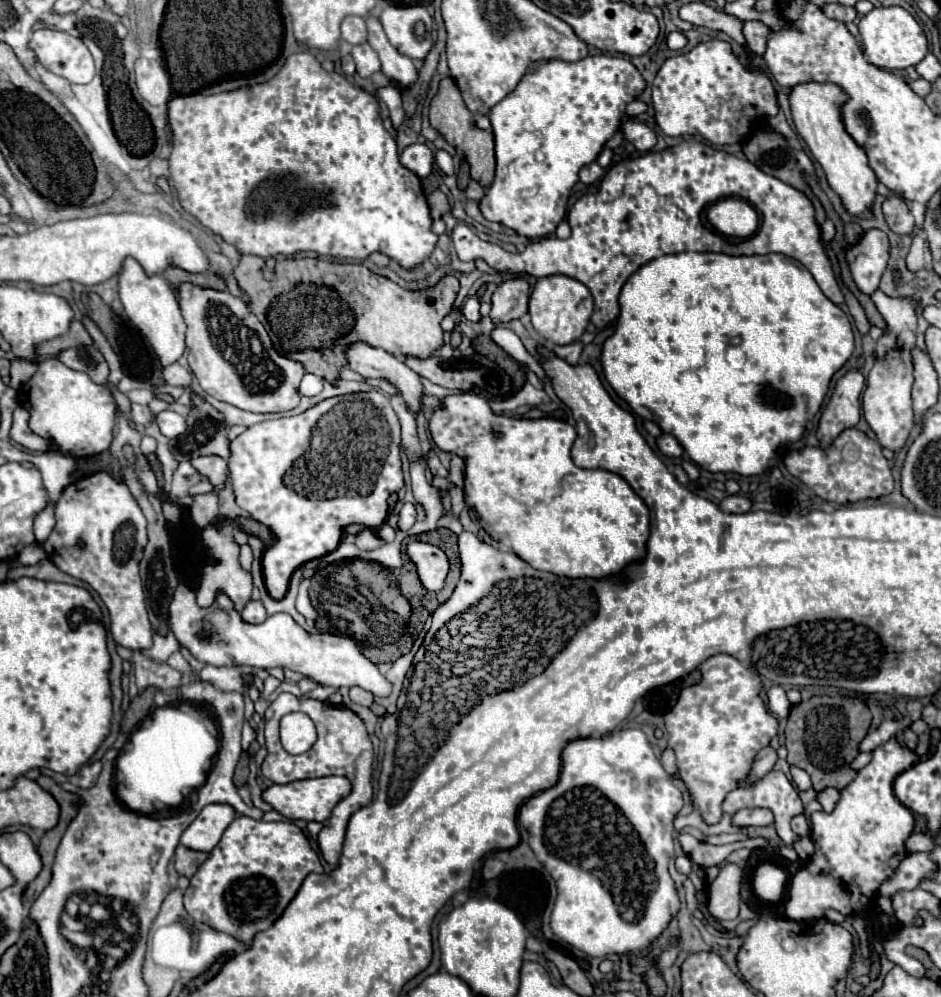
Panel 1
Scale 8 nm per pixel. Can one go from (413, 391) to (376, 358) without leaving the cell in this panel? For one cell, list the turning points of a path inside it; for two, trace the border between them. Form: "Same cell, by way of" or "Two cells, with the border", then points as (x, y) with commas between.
Same cell, by way of (395, 375)

